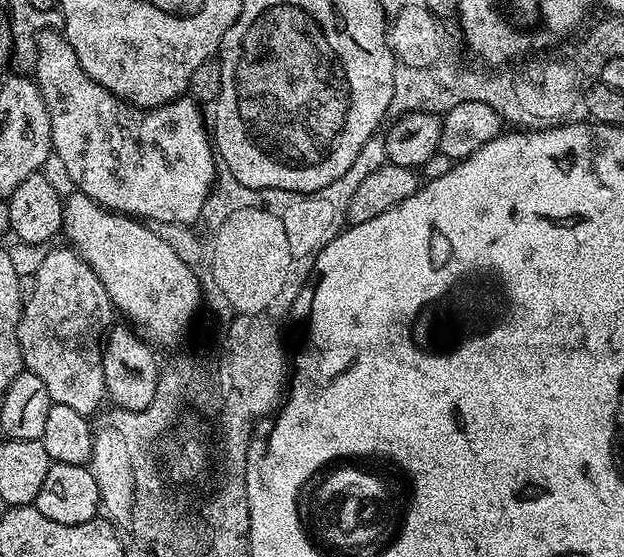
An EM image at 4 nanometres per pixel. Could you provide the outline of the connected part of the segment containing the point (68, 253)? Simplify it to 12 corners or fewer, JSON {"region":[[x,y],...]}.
{"region":[[52,249],[26,295],[25,368],[52,402],[106,403],[108,294],[75,249]]}

